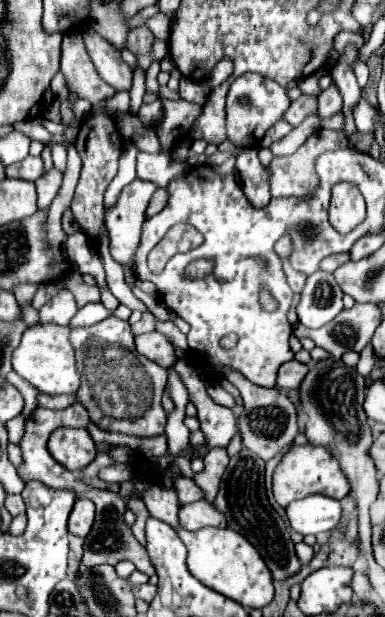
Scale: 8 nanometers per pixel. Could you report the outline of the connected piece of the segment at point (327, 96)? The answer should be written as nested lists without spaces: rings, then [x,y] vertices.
[[[332,82],[326,90],[320,92],[318,96],[318,114],[320,116],[332,116],[336,112],[342,110],[342,96],[336,88],[336,84]]]

